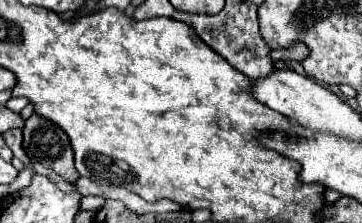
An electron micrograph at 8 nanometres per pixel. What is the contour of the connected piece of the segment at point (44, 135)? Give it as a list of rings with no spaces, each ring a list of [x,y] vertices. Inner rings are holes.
[[[33,114],[23,126],[23,150],[31,162],[41,162],[43,166],[57,172],[67,182],[77,182],[79,174],[73,166],[73,150],[69,136],[51,120]]]

